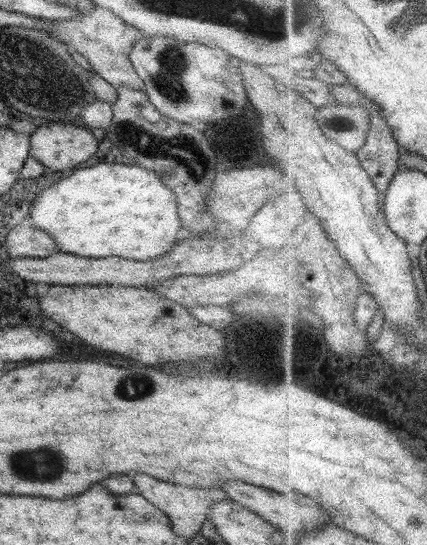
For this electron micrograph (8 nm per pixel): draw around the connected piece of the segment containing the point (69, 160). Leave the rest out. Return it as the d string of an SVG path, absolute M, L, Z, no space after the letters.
M51 122L31 136L31 156L51 170L78 168L97 152L95 136L74 123Z

